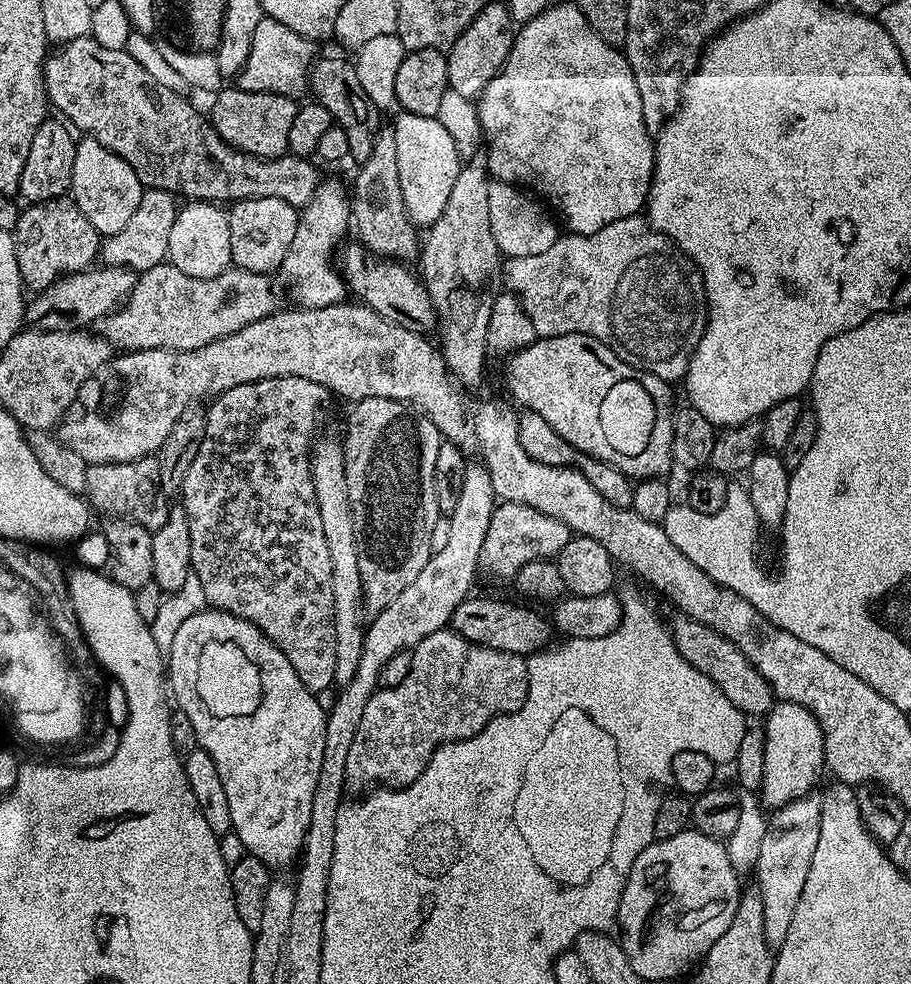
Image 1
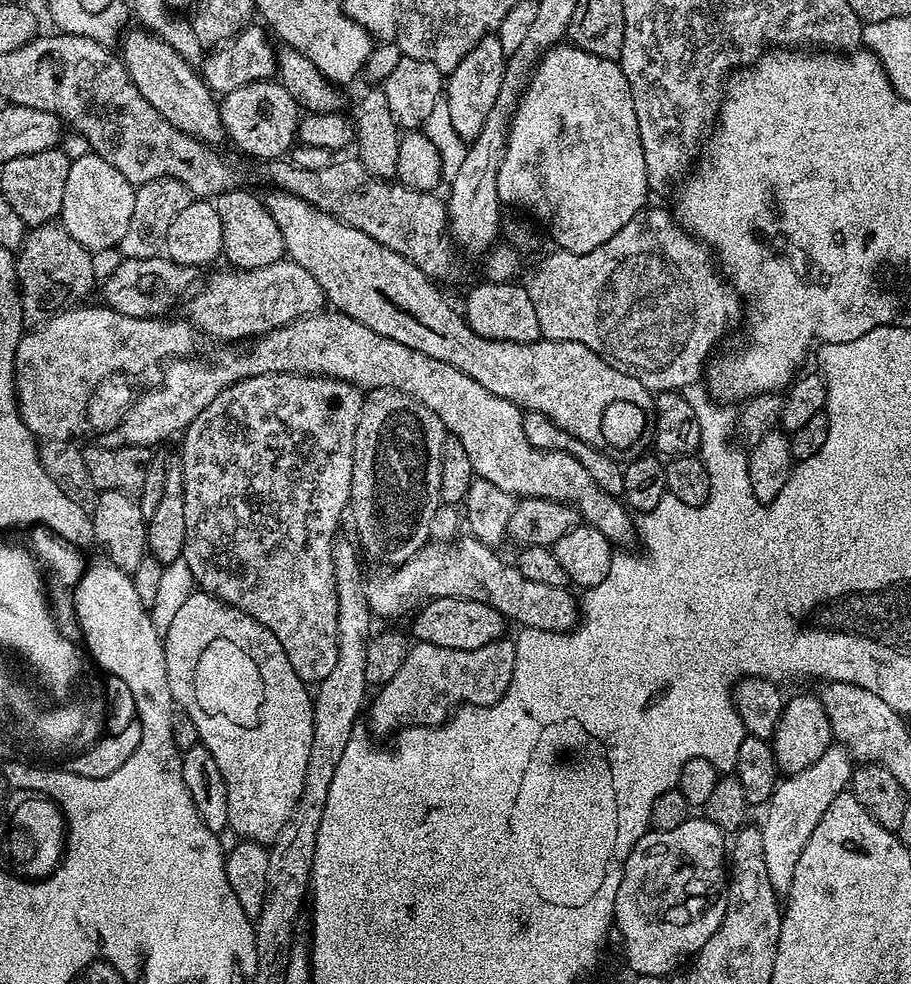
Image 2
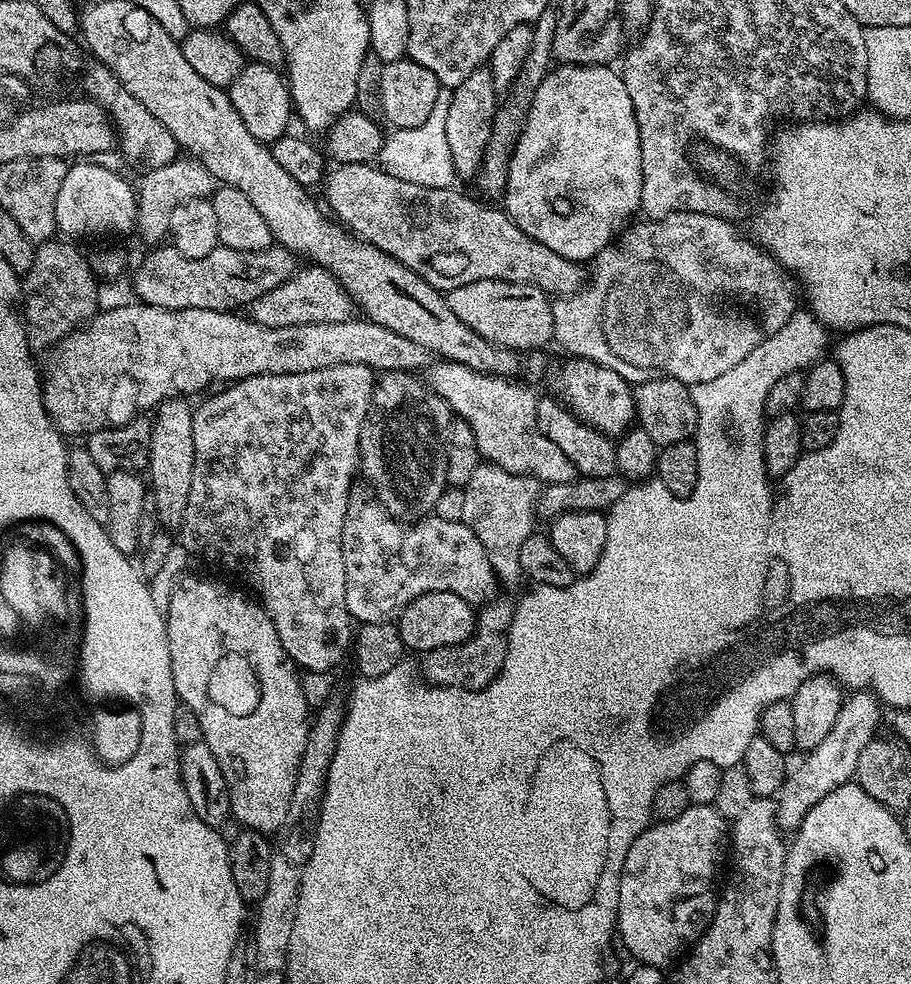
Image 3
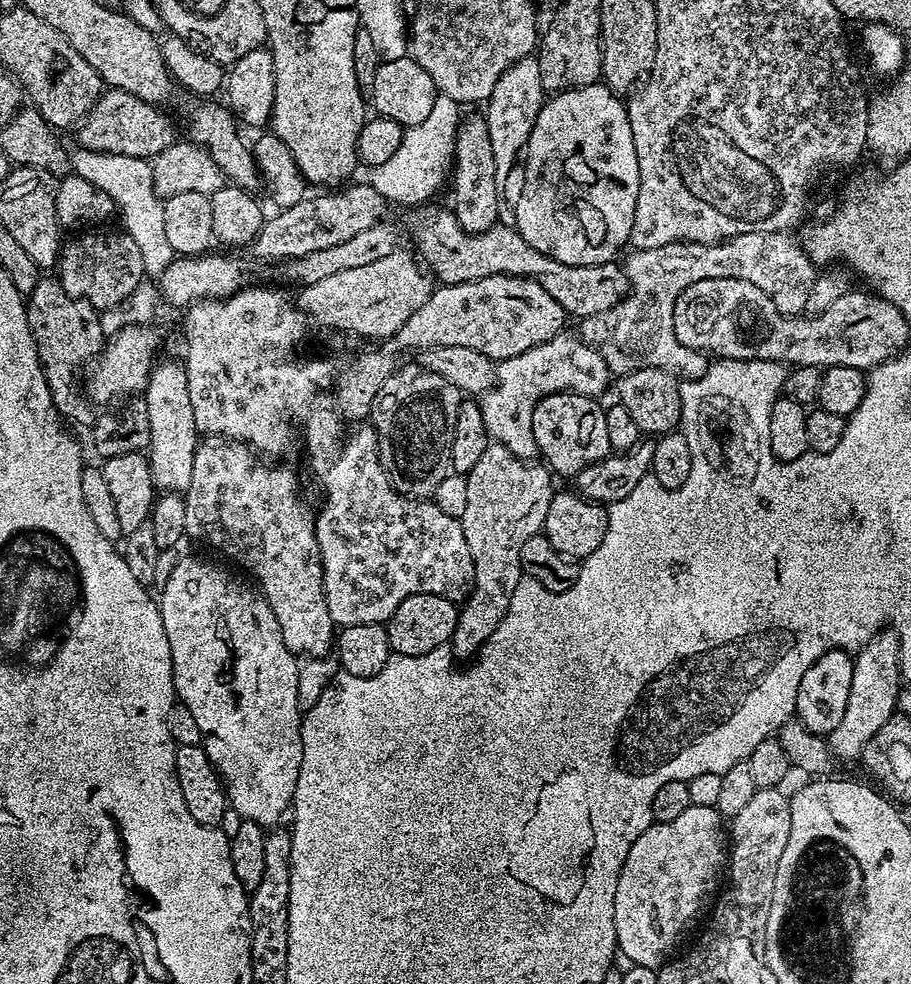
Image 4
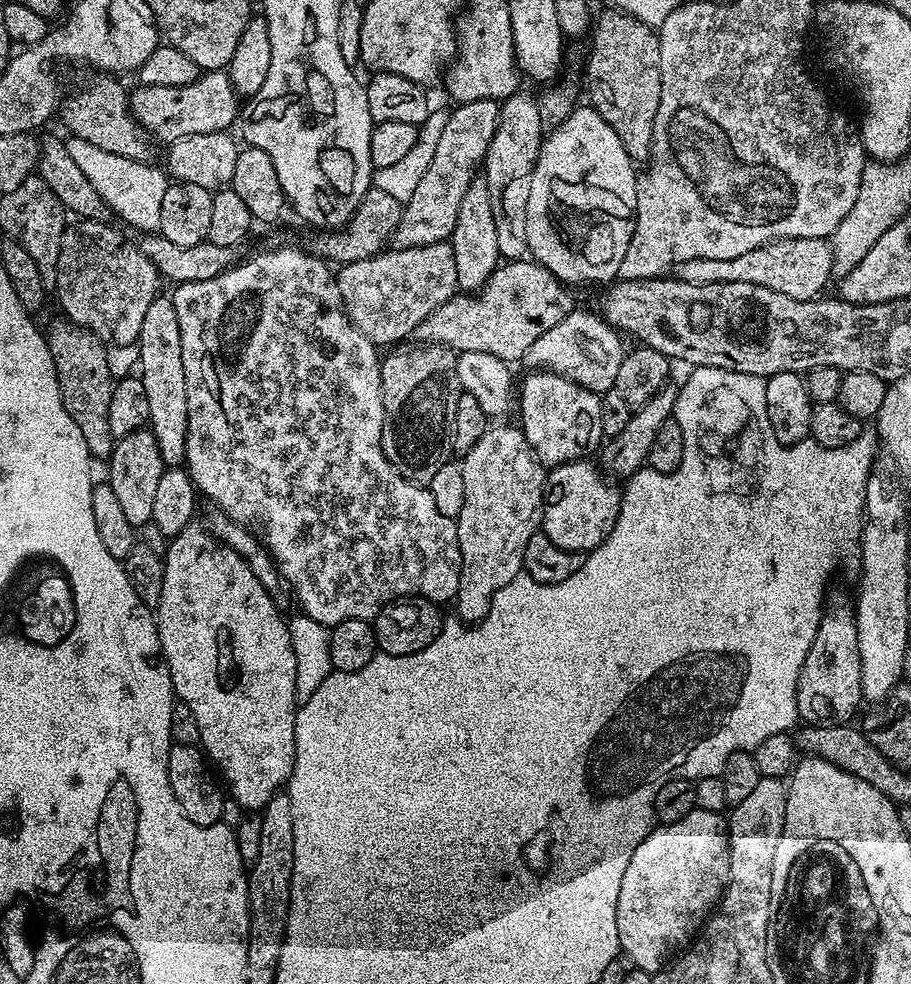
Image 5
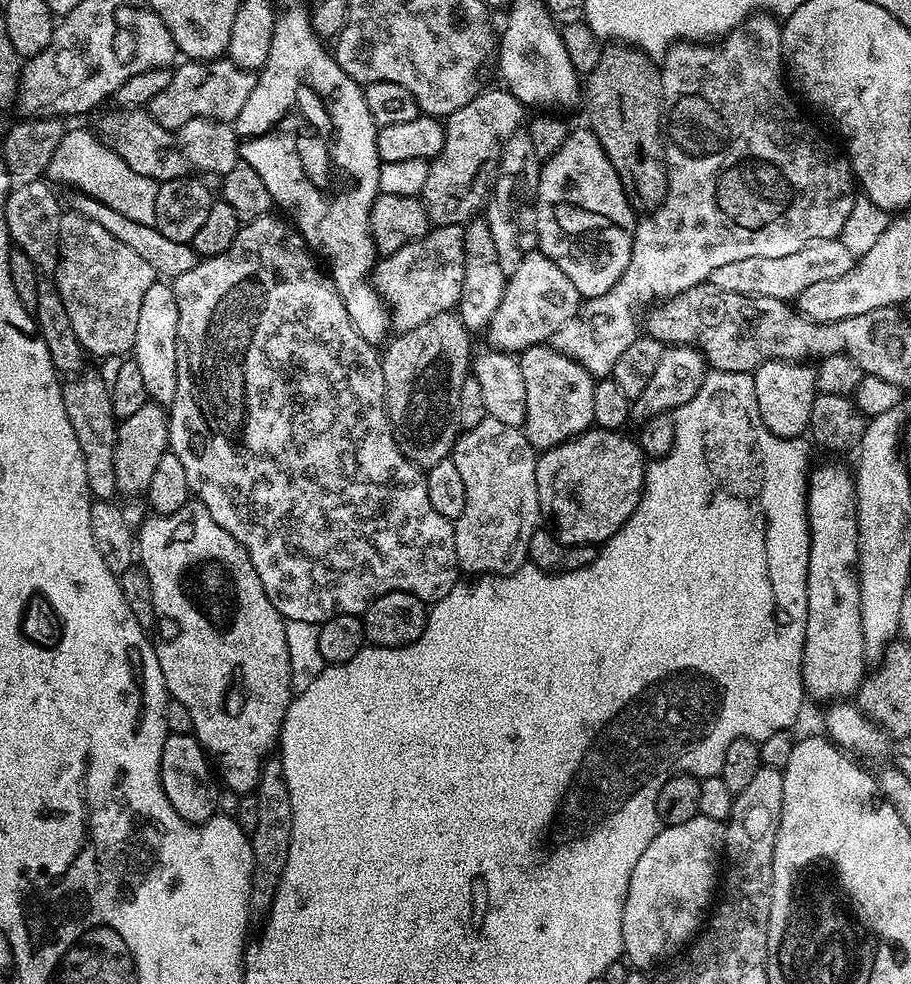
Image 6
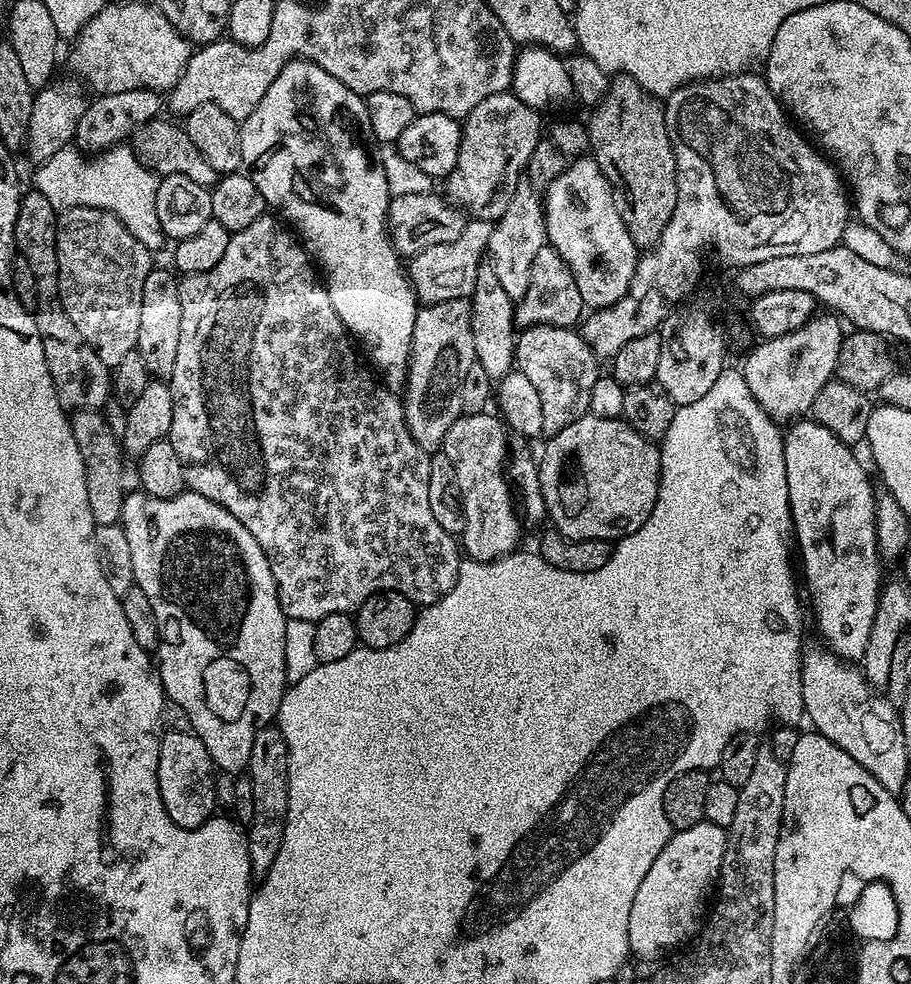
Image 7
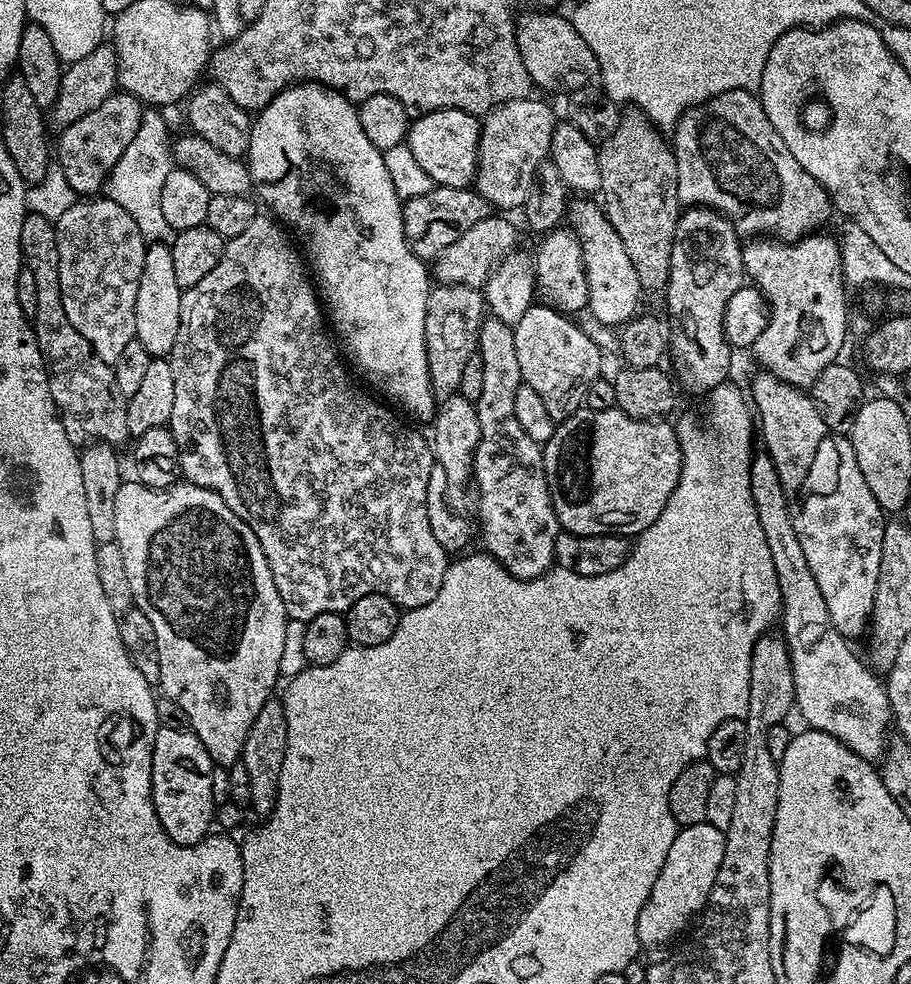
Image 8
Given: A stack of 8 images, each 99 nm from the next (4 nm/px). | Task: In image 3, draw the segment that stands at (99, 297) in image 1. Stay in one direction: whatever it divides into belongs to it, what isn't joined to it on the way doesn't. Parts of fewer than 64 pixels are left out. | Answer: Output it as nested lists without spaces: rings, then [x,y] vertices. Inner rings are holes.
[[[156,246],[136,272],[135,299],[142,304],[170,310],[214,310],[232,312],[247,309],[274,286],[282,286],[298,271],[298,257],[290,250],[273,246],[261,252],[230,250],[217,246],[204,258],[184,257],[173,246]]]

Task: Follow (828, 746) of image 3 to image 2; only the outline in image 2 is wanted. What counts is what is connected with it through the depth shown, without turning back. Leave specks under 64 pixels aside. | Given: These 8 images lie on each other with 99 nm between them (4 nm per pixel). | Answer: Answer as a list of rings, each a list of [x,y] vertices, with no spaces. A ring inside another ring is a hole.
[[[833,746],[806,770],[785,775],[779,781],[764,812],[764,824],[759,825],[762,834],[762,850],[766,850],[766,870],[770,873],[770,886],[777,894],[787,894],[794,882],[794,866],[810,842],[810,834],[822,822],[822,814],[830,807],[830,802],[838,798],[852,783],[854,761],[847,747]]]

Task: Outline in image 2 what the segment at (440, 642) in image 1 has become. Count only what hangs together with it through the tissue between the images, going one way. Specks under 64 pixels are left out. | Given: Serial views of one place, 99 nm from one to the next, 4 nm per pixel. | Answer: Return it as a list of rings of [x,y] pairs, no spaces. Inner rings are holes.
[[[508,638],[495,640],[478,650],[450,650],[446,646],[413,643],[398,674],[377,691],[380,693],[372,709],[371,704],[367,709],[366,720],[368,716],[378,735],[388,736],[413,726],[443,725],[453,710],[466,704],[477,704],[480,708],[499,704],[510,686],[515,657],[515,643]]]

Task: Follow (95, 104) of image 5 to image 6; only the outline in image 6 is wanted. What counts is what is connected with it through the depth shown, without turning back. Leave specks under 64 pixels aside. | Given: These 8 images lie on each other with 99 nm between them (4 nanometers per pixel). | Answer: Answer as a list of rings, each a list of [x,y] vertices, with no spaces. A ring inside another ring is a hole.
[[[140,106],[116,111],[120,112],[108,112],[101,118],[98,135],[107,148],[114,150],[114,154],[130,166],[130,170],[157,182],[182,180],[189,175],[188,159],[182,154],[173,129],[159,124],[151,111]]]

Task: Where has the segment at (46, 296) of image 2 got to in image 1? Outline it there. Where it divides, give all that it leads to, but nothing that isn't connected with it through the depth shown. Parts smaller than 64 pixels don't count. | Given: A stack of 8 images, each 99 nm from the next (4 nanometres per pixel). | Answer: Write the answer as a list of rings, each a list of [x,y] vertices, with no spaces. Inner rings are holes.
[[[68,196],[45,200],[40,204],[31,203],[28,209],[24,208],[17,218],[14,235],[20,279],[32,294],[44,291],[56,280],[71,273],[93,267],[102,243],[102,236],[90,224],[75,200]]]

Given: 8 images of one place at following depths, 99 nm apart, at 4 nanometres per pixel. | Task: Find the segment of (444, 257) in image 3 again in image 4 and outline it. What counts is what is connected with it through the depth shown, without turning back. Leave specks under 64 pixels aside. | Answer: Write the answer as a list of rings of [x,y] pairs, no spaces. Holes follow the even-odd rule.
[[[447,207],[426,209],[421,214],[420,221],[417,222],[412,236],[416,239],[415,255],[423,261],[427,271],[440,284],[465,284],[466,282],[474,282],[491,276],[521,276],[527,280],[538,282],[542,286],[542,290],[546,290],[546,294],[550,294],[550,298],[554,298],[554,302],[558,302],[558,306],[562,306],[569,317],[583,318],[610,310],[619,300],[623,300],[630,291],[627,271],[621,265],[619,268],[619,263],[566,266],[552,256],[534,250],[534,246],[530,246],[530,242],[526,242],[526,238],[522,238],[522,234],[516,231],[515,227],[508,225],[507,228],[503,222],[493,224],[492,228],[485,232],[462,230],[462,226],[456,220],[456,215]]]

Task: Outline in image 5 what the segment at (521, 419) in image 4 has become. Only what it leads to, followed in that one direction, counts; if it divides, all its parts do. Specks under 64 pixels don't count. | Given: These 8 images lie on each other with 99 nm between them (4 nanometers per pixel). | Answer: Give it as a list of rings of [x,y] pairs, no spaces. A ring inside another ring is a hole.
[[[577,310],[568,311],[562,318],[562,322],[558,322],[558,326],[546,330],[546,334],[542,334],[542,338],[534,341],[534,346],[530,346],[530,350],[526,350],[523,363],[529,364],[527,367],[532,370],[543,370],[545,372],[553,372],[562,378],[570,378],[570,382],[578,382],[584,388],[593,390],[612,390],[615,389],[616,379],[618,378],[618,369],[622,367],[625,345],[620,345],[622,339],[621,333],[613,328],[603,315],[592,312],[576,312]]]

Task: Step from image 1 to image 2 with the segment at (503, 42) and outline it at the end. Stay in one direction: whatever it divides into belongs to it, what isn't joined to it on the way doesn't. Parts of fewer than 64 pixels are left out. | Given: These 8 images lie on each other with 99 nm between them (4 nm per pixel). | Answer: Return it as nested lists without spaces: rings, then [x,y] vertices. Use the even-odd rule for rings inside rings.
[[[499,35],[484,36],[458,62],[453,72],[446,76],[446,95],[450,106],[450,118],[454,121],[454,130],[465,142],[471,142],[475,136],[482,134],[482,126],[494,107],[494,98],[498,98],[498,89],[502,87],[502,78],[506,74],[509,53],[502,50],[502,42]]]

